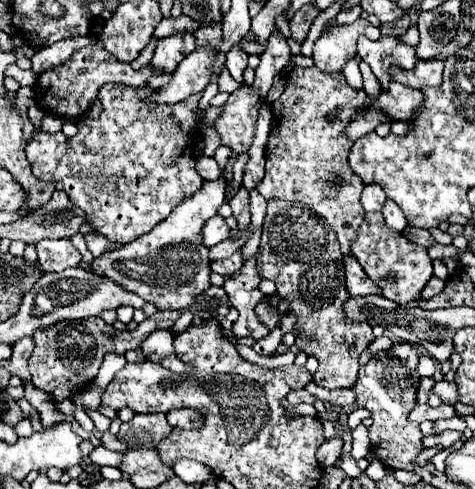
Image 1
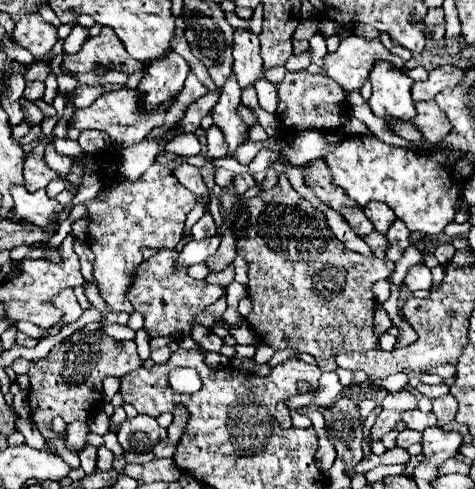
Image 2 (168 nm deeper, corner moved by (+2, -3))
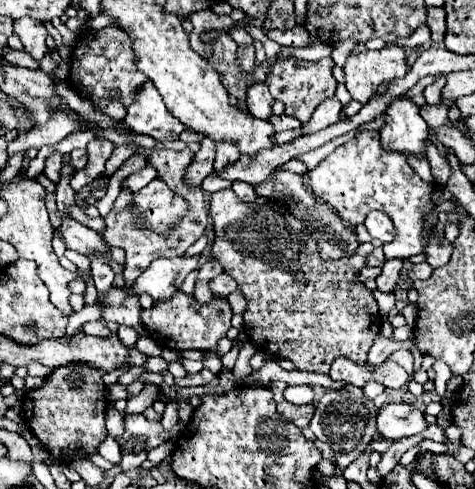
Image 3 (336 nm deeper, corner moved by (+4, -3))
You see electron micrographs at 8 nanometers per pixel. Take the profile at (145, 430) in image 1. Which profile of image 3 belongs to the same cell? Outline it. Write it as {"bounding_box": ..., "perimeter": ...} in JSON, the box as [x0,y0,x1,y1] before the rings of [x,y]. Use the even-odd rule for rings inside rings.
{"bounding_box":[118,414,174,472],"perimeter":[[[142,414],[124,416],[124,424],[124,434],[118,438],[122,448],[120,468],[124,472],[138,468],[146,460],[148,450],[160,446],[174,436],[174,432],[166,432],[160,422],[146,420]]]}

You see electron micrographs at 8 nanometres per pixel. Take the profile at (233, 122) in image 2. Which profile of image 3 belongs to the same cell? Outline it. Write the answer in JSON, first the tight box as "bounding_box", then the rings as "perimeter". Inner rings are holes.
{"bounding_box":[214,142,240,170],"perimeter":[[[220,142],[218,150],[216,150],[216,160],[214,160],[214,170],[222,170],[224,166],[232,164],[234,160],[240,158],[240,150],[236,150],[236,146],[232,146],[230,142]]]}

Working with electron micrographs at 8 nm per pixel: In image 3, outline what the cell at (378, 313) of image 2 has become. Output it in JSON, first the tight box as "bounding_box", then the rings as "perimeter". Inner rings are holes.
{"bounding_box":[368,334,414,364],"perimeter":[[[382,334],[376,336],[376,342],[372,344],[370,352],[368,352],[368,362],[370,364],[380,364],[384,362],[392,352],[400,349],[405,349],[410,351],[414,342],[410,339],[406,341],[398,342],[396,340],[390,340],[390,338],[384,338]]]}

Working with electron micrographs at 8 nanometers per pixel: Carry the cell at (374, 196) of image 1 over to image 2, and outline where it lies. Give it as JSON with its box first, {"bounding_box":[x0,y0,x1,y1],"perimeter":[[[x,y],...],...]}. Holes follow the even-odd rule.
{"bounding_box":[364,202,396,236],"perimeter":[[[370,202],[370,206],[366,206],[364,214],[366,214],[368,220],[374,224],[374,230],[380,232],[380,234],[384,234],[384,236],[386,236],[388,228],[390,228],[390,226],[394,224],[394,220],[396,220],[394,212],[392,212],[384,202]]]}

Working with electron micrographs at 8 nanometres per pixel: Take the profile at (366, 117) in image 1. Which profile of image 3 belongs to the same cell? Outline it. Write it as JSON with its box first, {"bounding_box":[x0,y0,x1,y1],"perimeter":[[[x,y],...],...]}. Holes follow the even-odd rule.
{"bounding_box":[428,140,452,184],"perimeter":[[[428,140],[428,160],[432,166],[432,176],[436,180],[436,184],[446,184],[450,174],[452,174],[452,166],[450,162],[438,152],[438,148],[434,146],[432,140]]]}

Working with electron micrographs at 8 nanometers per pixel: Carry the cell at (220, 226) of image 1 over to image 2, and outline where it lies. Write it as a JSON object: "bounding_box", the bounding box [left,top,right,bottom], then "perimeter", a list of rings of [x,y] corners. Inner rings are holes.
{"bounding_box":[176,236,220,266],"perimeter":[[[214,236],[214,238],[208,238],[208,240],[192,240],[188,242],[182,252],[178,254],[178,260],[176,260],[176,266],[192,266],[192,264],[198,264],[198,262],[206,262],[210,256],[216,254],[218,250],[218,244],[220,244],[220,238]]]}

